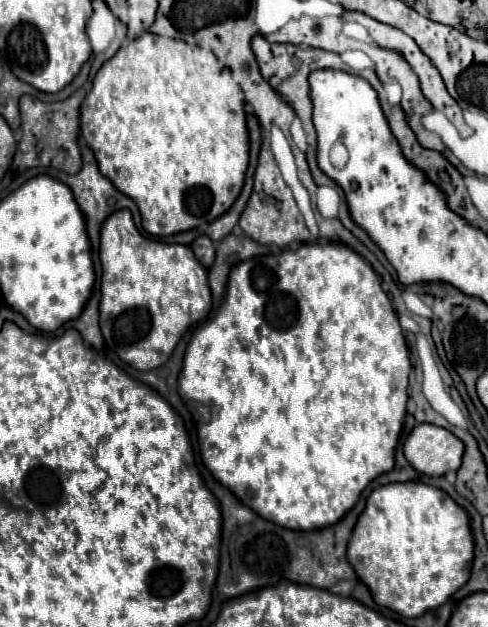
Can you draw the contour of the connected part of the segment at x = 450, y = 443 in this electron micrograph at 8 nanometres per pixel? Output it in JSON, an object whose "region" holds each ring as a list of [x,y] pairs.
{"region":[[[421,423],[405,441],[407,461],[425,475],[445,475],[461,467],[465,445],[451,431],[433,423]]]}

